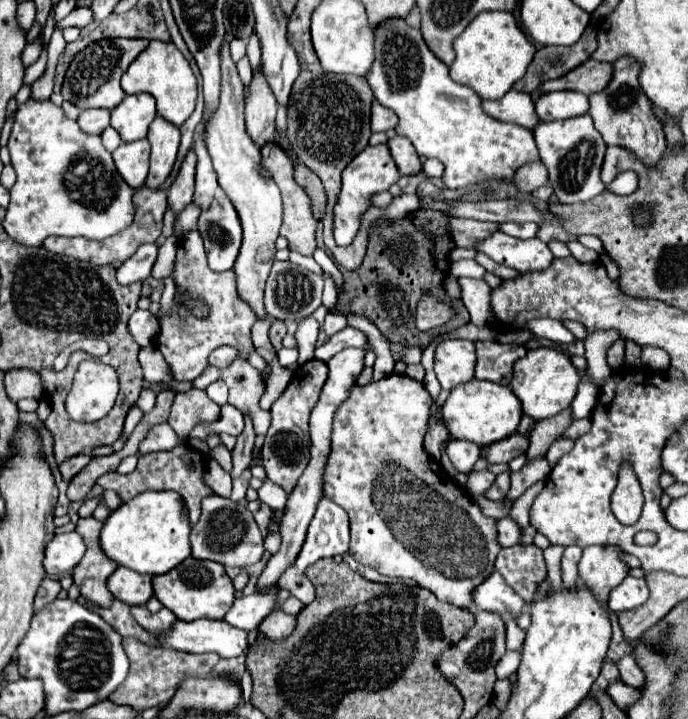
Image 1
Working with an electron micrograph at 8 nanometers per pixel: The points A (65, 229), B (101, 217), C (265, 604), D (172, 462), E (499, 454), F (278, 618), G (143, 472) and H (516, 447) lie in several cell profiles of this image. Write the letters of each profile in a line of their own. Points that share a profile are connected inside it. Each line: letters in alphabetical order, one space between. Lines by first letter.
A B
C
D G
E H
F

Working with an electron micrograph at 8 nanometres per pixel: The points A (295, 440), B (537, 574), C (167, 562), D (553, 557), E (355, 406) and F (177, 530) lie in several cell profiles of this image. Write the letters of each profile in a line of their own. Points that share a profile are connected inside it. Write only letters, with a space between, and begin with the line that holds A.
A
B
C F
D
E

